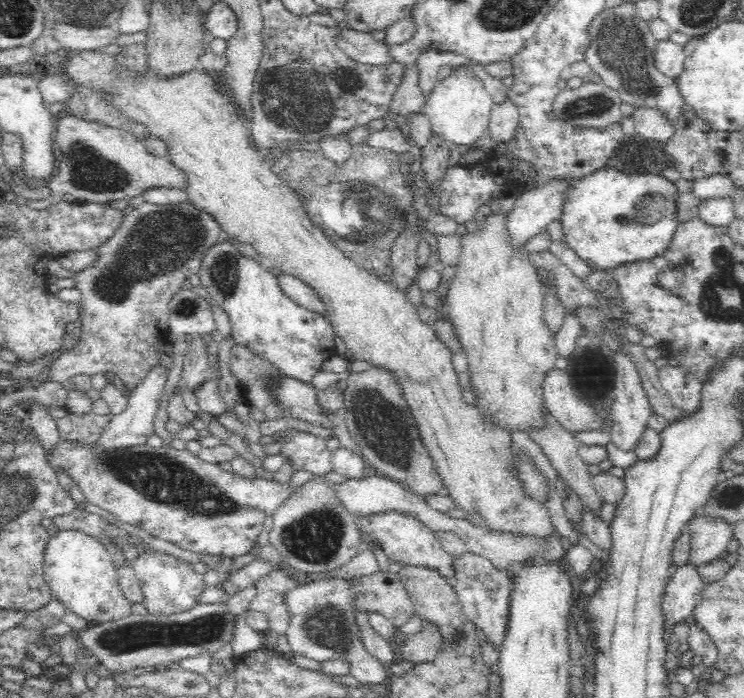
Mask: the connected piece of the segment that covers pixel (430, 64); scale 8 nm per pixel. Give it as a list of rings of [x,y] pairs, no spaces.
[[[434,50],[422,51],[415,60],[418,69],[419,87],[422,93],[427,94],[438,84],[437,74],[442,66],[452,66],[453,52],[440,52]]]

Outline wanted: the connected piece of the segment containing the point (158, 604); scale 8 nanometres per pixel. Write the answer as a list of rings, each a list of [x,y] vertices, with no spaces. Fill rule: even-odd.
[[[139,550],[139,555],[132,560],[130,565],[138,577],[143,596],[142,603],[148,613],[153,615],[176,614],[200,604],[200,596],[205,590],[203,575],[195,572],[191,563],[164,552]]]

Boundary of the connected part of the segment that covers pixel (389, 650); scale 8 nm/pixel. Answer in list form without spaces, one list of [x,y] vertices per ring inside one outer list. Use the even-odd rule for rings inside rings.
[[[368,612],[357,613],[355,616],[358,625],[358,636],[362,646],[372,658],[384,663],[397,663],[392,645],[378,634],[368,621]]]

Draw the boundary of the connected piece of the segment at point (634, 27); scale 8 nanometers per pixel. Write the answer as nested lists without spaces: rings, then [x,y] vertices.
[[[620,4],[616,7],[608,8],[600,12],[600,15],[594,18],[591,26],[591,48],[586,51],[585,60],[594,73],[601,76],[601,81],[608,88],[618,91],[621,100],[632,106],[632,108],[651,108],[659,112],[671,124],[676,127],[676,122],[682,118],[684,110],[688,108],[688,104],[684,97],[680,94],[680,89],[676,81],[665,74],[662,74],[656,67],[654,52],[659,42],[652,37],[650,33],[648,21],[636,15],[634,4]]]

